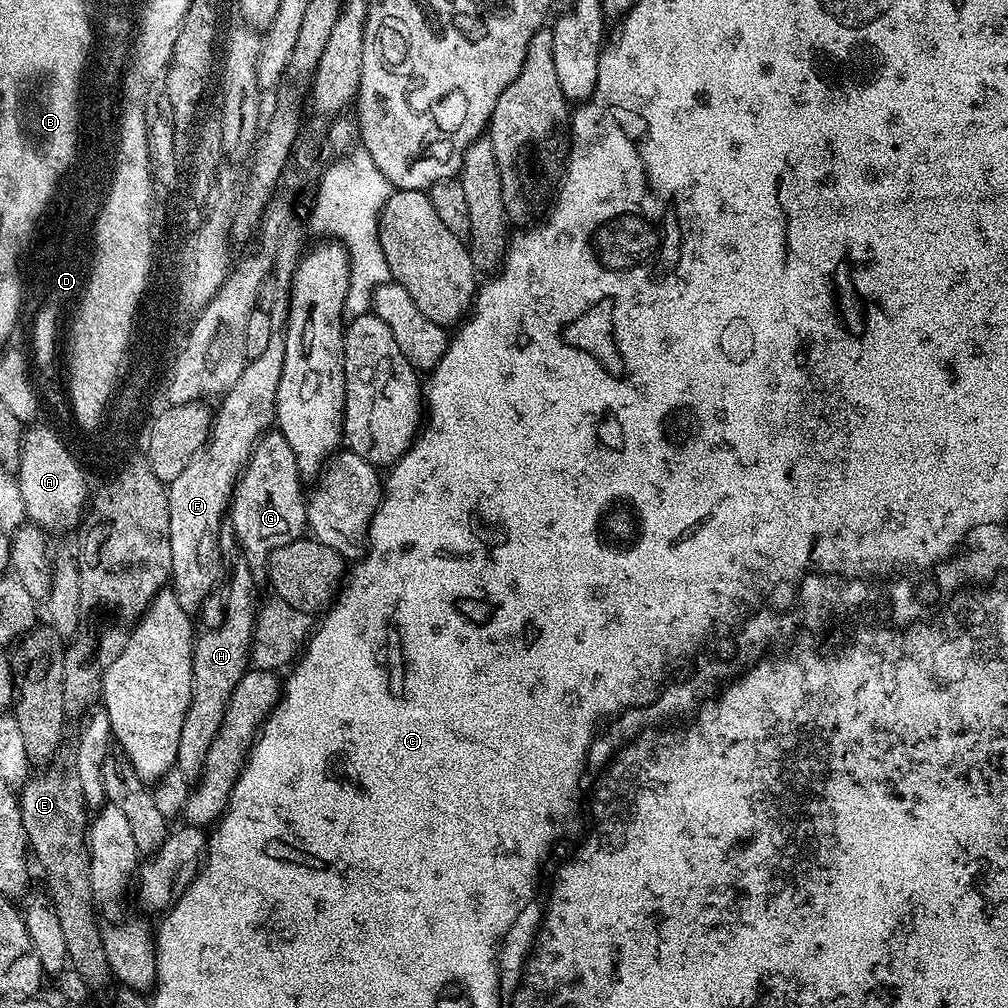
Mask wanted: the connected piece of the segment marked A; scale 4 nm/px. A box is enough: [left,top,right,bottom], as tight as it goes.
[18,426,90,533]

